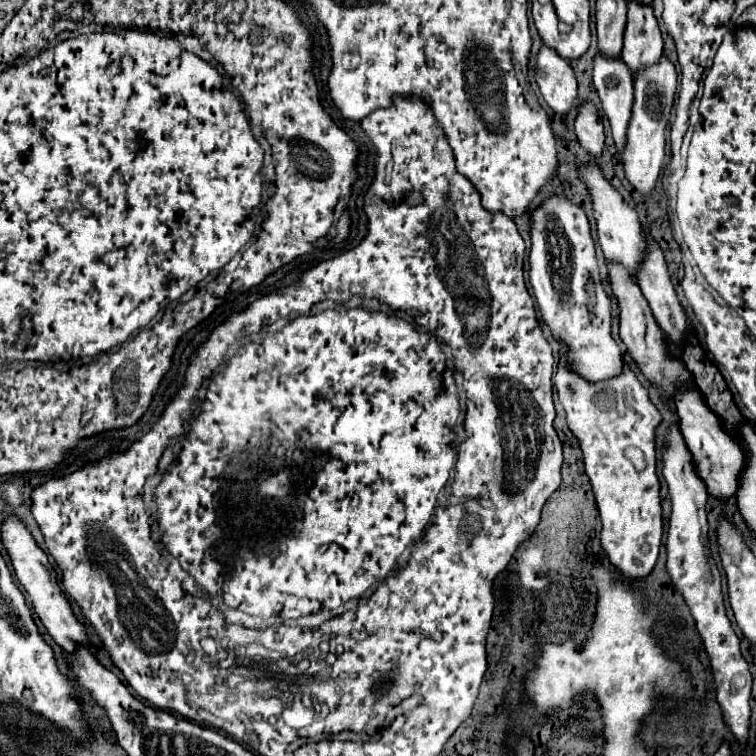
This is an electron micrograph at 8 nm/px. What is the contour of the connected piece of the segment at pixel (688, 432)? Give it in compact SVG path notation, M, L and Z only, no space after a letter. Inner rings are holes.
M698 389L678 399L676 413L680 417L680 431L692 453L696 475L704 481L708 495L720 501L728 501L736 497L740 489L742 471L746 469L746 457L744 457L742 447L738 447L738 443L734 443L734 439L730 439L730 435L722 431L722 423L718 423L718 417L706 407L706 403L702 403L702 395L698 395Z

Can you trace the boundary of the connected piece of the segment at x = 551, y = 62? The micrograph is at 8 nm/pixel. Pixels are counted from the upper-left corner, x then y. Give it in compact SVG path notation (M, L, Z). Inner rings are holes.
M542 47L538 53L538 69L544 71L536 79L544 101L560 115L566 115L578 103L578 83L572 67L558 57L550 47Z

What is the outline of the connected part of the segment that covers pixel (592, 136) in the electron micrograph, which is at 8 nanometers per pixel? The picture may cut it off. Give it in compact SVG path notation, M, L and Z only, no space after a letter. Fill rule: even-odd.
M590 103L578 107L576 137L578 137L578 143L582 145L582 149L588 155L600 157L604 153L604 129L602 129L602 121L600 121L600 115L598 115L596 107L590 105Z

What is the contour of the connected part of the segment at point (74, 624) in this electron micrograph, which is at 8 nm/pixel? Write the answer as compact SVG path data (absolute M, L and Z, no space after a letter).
M8 515L4 519L4 523L2 523L2 543L4 543L4 547L6 547L8 555L10 555L10 561L14 565L14 573L16 573L20 585L28 593L36 615L40 617L42 625L48 629L52 639L66 651L74 651L76 643L88 645L86 629L84 629L84 625L80 621L76 621L68 599L60 591L60 587L56 583L56 573L54 573L54 569L52 569L52 565L48 561L48 555L36 545L34 537L30 535L26 525L16 515Z

